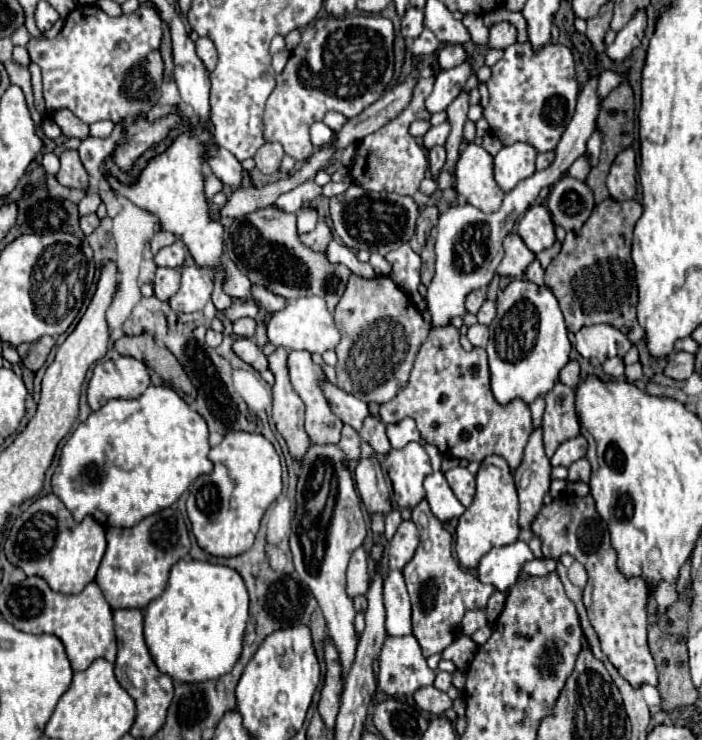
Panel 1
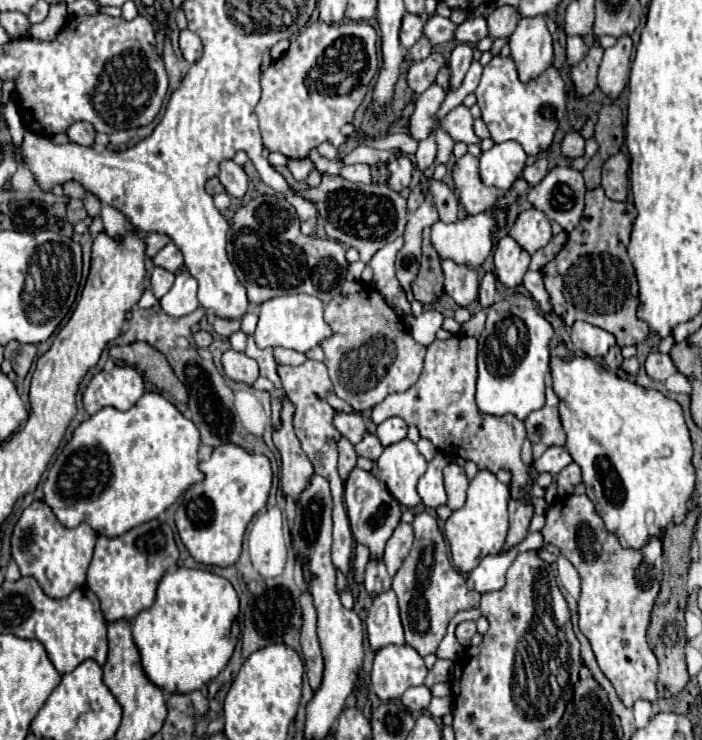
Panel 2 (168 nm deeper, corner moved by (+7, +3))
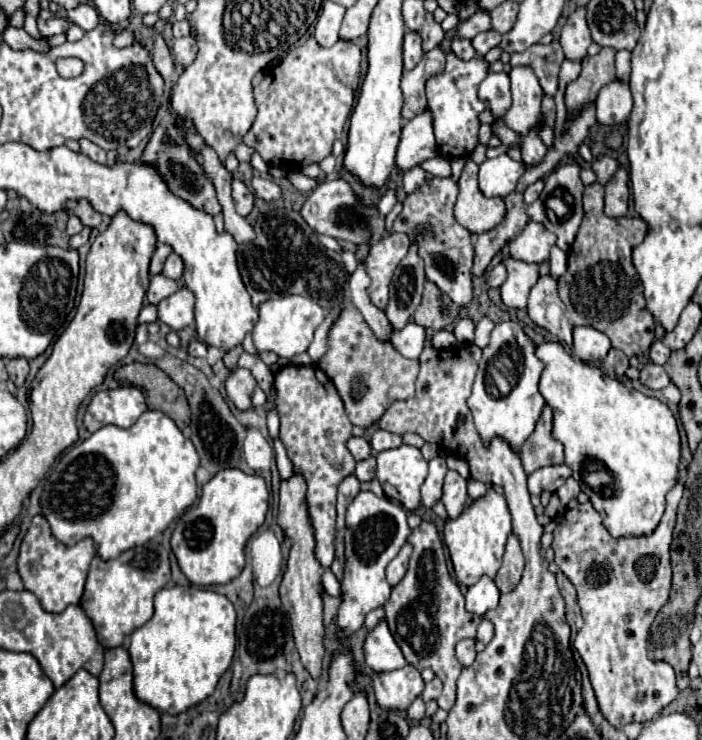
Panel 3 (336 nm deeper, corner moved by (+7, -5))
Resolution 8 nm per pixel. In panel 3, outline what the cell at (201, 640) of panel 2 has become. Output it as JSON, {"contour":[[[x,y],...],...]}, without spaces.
{"contour":[[[173,585],[155,595],[155,615],[131,633],[135,695],[147,705],[177,715],[209,697],[235,653],[235,607],[215,591],[197,585]]]}

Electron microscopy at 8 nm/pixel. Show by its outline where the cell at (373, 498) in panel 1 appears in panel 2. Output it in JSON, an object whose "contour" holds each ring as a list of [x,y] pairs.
{"contour":[[[355,467],[345,483],[345,509],[349,515],[349,523],[351,523],[355,541],[369,549],[369,561],[381,561],[385,543],[389,541],[389,537],[393,535],[395,527],[401,521],[399,501],[371,473]]]}

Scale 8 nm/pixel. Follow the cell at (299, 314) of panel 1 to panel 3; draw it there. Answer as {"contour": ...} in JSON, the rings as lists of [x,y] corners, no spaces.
{"contour":[[[291,295],[283,299],[269,299],[259,305],[259,321],[253,329],[253,343],[257,353],[273,351],[279,357],[293,359],[299,353],[305,353],[313,341],[315,329],[323,323],[325,309],[321,309],[311,299],[303,299],[301,295]]]}

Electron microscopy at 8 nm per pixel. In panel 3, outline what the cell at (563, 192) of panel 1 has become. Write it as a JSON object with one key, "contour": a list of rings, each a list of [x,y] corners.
{"contour":[[[559,165],[551,175],[545,177],[545,189],[541,191],[539,199],[527,205],[527,215],[529,219],[543,223],[551,233],[557,235],[557,247],[567,251],[579,231],[581,217],[583,217],[583,205],[581,205],[581,195],[583,195],[583,183],[579,179],[579,165]]]}

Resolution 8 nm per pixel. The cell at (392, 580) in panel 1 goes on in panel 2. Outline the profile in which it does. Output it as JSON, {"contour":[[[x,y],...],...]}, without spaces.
{"contour":[[[393,591],[381,593],[373,599],[373,607],[367,615],[367,637],[373,651],[387,645],[405,645],[403,627],[399,619],[397,597]]]}

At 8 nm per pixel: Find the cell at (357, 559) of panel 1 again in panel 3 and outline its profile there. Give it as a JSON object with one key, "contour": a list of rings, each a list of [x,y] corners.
{"contour":[[[285,365],[275,373],[275,389],[277,411],[281,417],[281,441],[293,461],[293,469],[301,471],[307,479],[307,505],[317,541],[315,557],[323,567],[329,567],[335,559],[337,485],[343,477],[355,471],[355,459],[345,447],[353,425],[347,419],[335,385],[319,367]]]}

